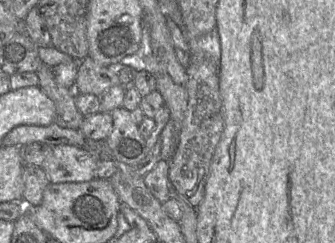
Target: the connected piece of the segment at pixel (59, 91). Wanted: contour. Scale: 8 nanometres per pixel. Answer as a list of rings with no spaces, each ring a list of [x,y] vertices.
[[[42,63],[36,71],[40,89],[54,102],[54,123],[63,128],[79,129],[84,116],[79,112],[75,104],[76,94],[74,89],[68,89],[59,85],[52,67]]]

